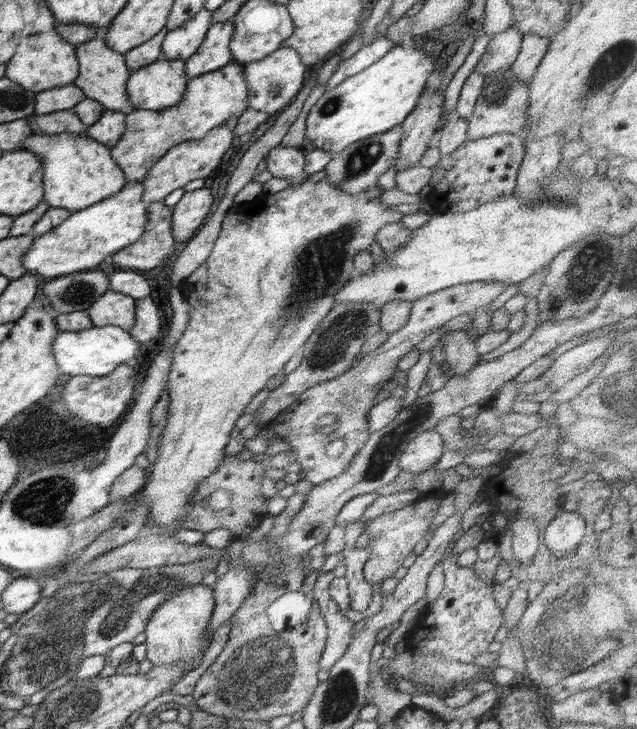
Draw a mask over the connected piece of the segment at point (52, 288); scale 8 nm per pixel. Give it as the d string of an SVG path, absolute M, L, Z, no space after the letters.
M82 271L70 273L46 283L42 292L50 301L49 305L60 313L87 311L99 296L110 290L109 278L102 271Z

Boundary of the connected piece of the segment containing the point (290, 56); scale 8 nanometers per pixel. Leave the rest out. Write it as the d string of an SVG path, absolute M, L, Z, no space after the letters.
M283 47L258 62L245 63L243 68L248 83L248 106L270 115L291 103L291 100L300 92L308 74L308 68L302 64L300 55L292 48Z

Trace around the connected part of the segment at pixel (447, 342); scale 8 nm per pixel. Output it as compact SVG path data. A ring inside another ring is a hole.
M448 331L441 336L442 350L445 361L451 366L453 374L462 376L468 374L480 360L480 354L476 351L475 341L470 339L467 331Z

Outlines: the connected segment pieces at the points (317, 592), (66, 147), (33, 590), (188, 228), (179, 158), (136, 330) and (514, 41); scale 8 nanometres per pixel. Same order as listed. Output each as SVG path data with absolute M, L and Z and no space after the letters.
M318 572L318 580L312 589L311 597L316 599L321 610L321 616L327 624L327 643L323 650L319 664L321 669L331 671L334 664L344 656L350 641L354 622L348 619L339 609L338 603L331 597L329 586L334 580L334 573Z
M34 133L21 144L21 148L33 152L41 160L44 169L43 197L49 206L78 212L112 196L128 184L124 172L111 155L110 148L88 134Z
M32 578L14 579L2 593L2 609L8 614L24 614L40 600L42 582Z
M208 188L186 191L172 207L173 237L178 242L192 239L214 209L214 194Z
M222 123L215 126L200 140L187 140L178 144L178 146L170 148L158 162L154 163L154 166L150 168L150 172L146 174L146 178L141 181L144 187L142 200L148 203L162 202L165 196L168 196L174 190L178 190L178 188L183 188L188 182L198 178L206 178L212 170L218 168L233 140L233 132L230 131L226 123Z
M151 296L136 299L135 323L129 330L136 342L144 344L144 342L148 342L152 338L156 340L156 336L162 330L160 315L158 306Z
M512 25L504 32L494 35L486 52L480 57L475 71L486 78L496 71L510 69L520 53L522 40L523 35Z

